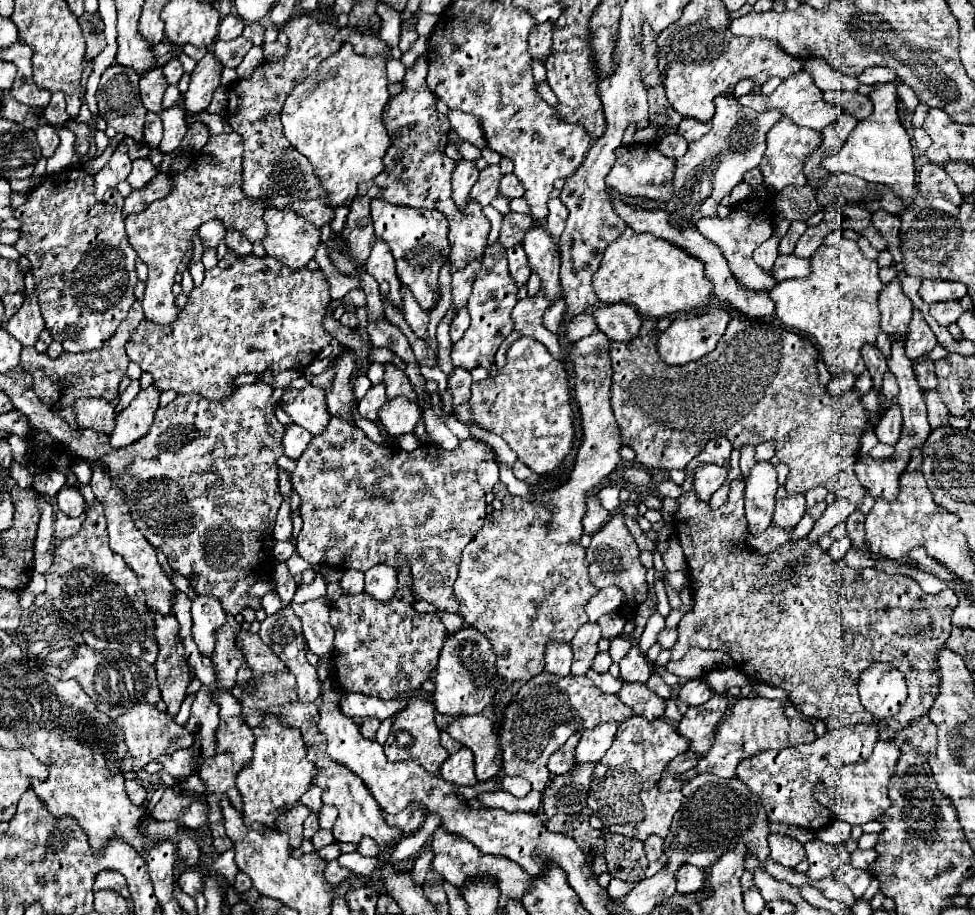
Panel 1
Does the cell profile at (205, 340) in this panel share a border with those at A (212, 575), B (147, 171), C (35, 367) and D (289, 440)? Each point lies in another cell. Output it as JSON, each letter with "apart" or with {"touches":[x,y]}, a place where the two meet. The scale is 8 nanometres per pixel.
{"A":{"touches":[205,397]},"B":"apart","C":{"touches":[128,340]},"D":"apart"}

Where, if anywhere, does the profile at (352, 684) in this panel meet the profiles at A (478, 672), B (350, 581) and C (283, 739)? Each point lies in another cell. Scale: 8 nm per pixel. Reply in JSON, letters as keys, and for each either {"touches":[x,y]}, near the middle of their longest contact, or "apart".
{"A":{"touches":[440,650]},"B":{"touches":[353,594]},"C":"apart"}

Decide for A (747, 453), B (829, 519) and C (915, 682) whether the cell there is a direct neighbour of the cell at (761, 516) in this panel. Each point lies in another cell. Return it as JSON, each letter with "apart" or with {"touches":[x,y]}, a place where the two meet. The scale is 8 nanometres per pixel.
{"A":{"touches":[750,470]},"B":"apart","C":{"touches":[743,507]}}

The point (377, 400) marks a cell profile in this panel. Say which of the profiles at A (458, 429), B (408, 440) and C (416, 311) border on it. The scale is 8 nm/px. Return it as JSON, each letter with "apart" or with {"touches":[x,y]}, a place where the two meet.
{"A":"apart","B":"apart","C":"apart"}

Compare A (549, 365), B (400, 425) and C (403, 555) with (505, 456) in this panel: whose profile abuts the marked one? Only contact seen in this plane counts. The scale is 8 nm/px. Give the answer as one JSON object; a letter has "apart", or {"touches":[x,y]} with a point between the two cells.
{"A":{"touches":[500,437]},"B":"apart","C":{"touches":[485,443]}}

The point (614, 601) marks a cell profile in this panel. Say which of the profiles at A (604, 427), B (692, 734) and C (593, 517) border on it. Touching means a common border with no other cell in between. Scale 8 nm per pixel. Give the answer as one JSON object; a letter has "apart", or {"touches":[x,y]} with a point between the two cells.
{"A":{"touches":[586,603]},"B":"apart","C":"apart"}

